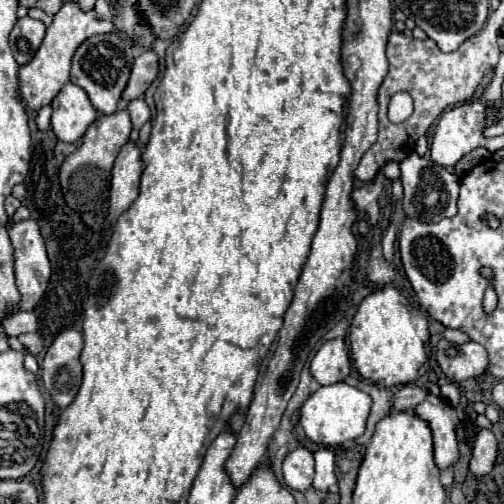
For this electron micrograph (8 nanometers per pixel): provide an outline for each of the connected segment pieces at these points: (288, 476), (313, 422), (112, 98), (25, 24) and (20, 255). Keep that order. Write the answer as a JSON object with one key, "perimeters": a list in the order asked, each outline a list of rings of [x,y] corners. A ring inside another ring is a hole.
{"perimeters":[[[[306,447],[290,451],[284,459],[282,471],[284,471],[284,481],[290,489],[306,491],[312,485],[314,477],[314,453],[308,451]]],[[[340,381],[334,385],[320,387],[316,393],[312,393],[306,403],[300,409],[300,427],[304,429],[306,437],[318,445],[334,447],[342,445],[344,441],[356,439],[366,429],[366,419],[372,407],[372,399],[368,393]]],[[[118,33],[92,35],[74,53],[70,81],[80,85],[88,93],[88,97],[98,113],[108,115],[118,109],[120,93],[126,87],[126,81],[128,81],[128,75],[132,69],[132,61],[134,61],[134,55],[132,55],[130,43],[124,37],[120,37]]],[[[32,17],[18,19],[16,27],[10,33],[10,47],[18,65],[26,65],[36,55],[44,39],[44,33],[46,27],[42,21],[36,21]]],[[[26,219],[20,223],[14,223],[8,231],[12,247],[14,247],[14,273],[16,273],[16,287],[20,291],[20,303],[16,305],[18,311],[34,311],[38,301],[42,299],[48,281],[50,281],[50,261],[46,255],[44,239],[40,235],[38,223],[34,219]]]]}

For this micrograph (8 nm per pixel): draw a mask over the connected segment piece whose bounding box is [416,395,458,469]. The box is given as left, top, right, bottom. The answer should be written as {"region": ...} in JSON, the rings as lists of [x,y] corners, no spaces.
{"region":[[[428,395],[424,403],[416,407],[416,415],[430,423],[434,435],[434,459],[438,469],[448,469],[458,461],[456,425],[458,417],[454,407],[446,405],[440,397]]]}

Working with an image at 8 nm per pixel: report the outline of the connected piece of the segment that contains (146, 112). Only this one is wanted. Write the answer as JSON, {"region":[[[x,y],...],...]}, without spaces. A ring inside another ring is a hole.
{"region":[[[134,99],[128,103],[128,111],[132,117],[132,127],[138,131],[148,119],[150,119],[150,109],[142,99]]]}

